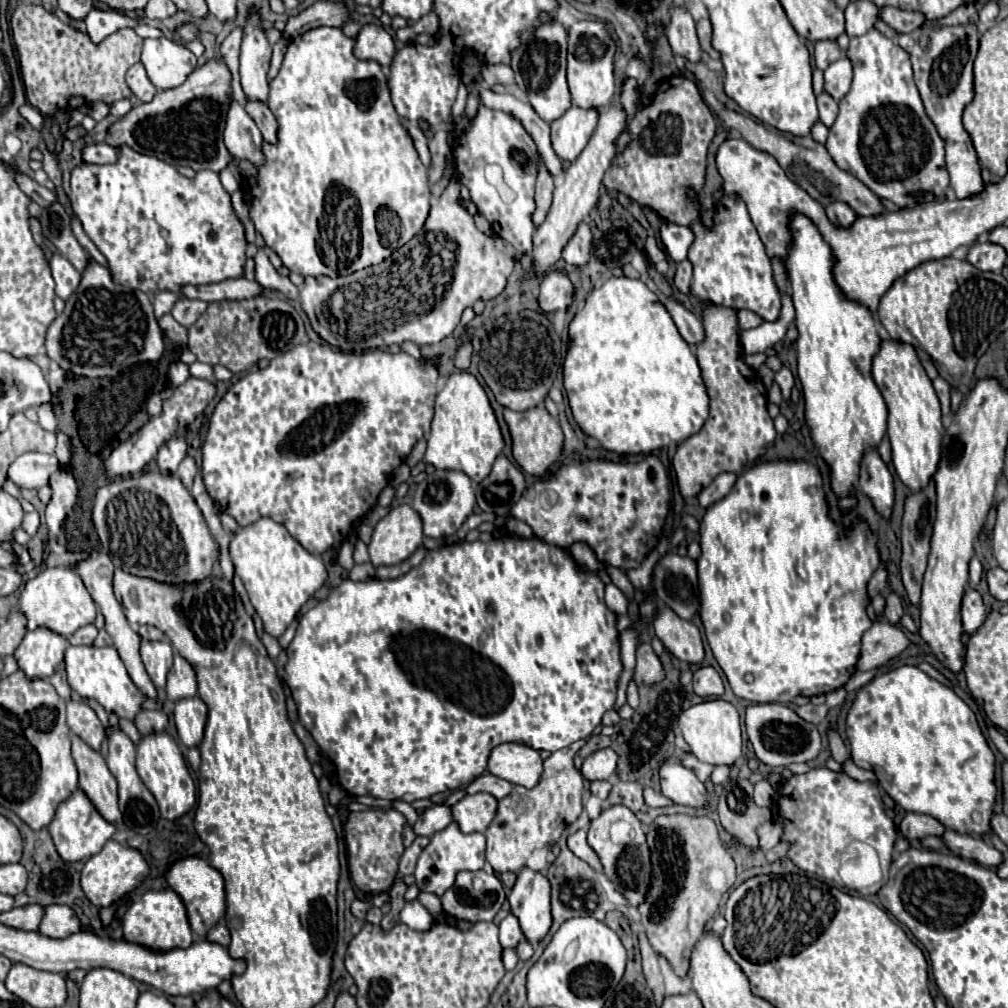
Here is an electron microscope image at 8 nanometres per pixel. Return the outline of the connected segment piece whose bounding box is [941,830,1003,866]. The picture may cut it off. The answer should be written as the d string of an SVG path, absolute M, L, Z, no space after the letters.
M945 830L941 834L943 844L957 856L975 860L977 864L983 866L999 866L1003 862L1003 856L999 850L989 846L985 840L969 836L969 834L959 834L955 830Z

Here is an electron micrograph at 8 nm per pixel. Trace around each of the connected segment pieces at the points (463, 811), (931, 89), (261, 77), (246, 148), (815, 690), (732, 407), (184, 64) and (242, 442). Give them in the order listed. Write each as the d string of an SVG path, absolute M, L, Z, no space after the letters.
M487 792L467 794L453 806L453 820L459 824L461 832L485 832L497 814L497 804L499 800Z
M975 24L965 26L941 26L941 28L917 28L909 34L901 34L897 44L911 56L913 78L921 94L923 106L939 136L945 140L945 162L949 170L951 186L957 198L967 198L983 190L979 160L971 144L969 134L961 124L963 108L973 100L973 60L979 48L979 32Z
M253 14L247 20L243 42L241 42L241 56L239 56L239 74L241 86L247 94L247 100L269 100L269 58L271 58L271 44L265 38L263 28L259 26L259 18Z
M233 100L227 114L225 126L225 146L237 160L249 160L255 168L265 164L265 156L261 152L263 136L255 126L253 118Z
M799 460L799 462L761 462L753 468L749 468L745 474L739 476L737 484L723 500L719 500L707 508L703 522L701 522L699 536L701 536L699 544L703 550L697 560L699 590L701 590L699 614L703 620L705 636L713 650L713 656L719 662L721 670L725 672L735 696L745 698L749 702L757 702L757 704L763 704L763 702L789 704L797 696L827 694L831 690L837 690L839 686L845 686L845 682L855 672L855 664L859 660L861 636L863 636L863 632L867 632L871 628L871 620L865 612L865 606L867 606L865 588L867 588L867 580L879 566L879 546L877 546L877 536L865 522L859 522L849 532L843 532L843 540L839 540L839 526L829 518L819 470L803 460Z
M709 304L703 314L703 326L707 338L697 346L697 360L705 390L709 392L709 416L701 432L681 442L675 456L673 468L677 472L677 484L681 496L687 502L697 500L697 492L707 488L717 474L735 472L765 454L767 444L775 440L773 420L767 414L767 390L761 378L741 360L739 328L733 308Z
M145 38L141 62L149 80L159 90L183 84L193 72L193 66L197 66L195 54L169 38Z
M309 340L307 344L299 344L297 348L293 348L293 350L289 350L289 352L285 352L285 356L277 356L277 358L273 358L271 362L269 362L269 366L267 368L261 368L261 370L255 370L255 372L247 372L241 380L237 380L235 384L231 384L229 388L227 388L227 392L225 392L225 396L219 400L219 404L215 406L215 410L213 410L213 414L211 414L211 418L209 418L209 430L207 430L207 438L205 438L205 442L203 442L203 466L201 466L201 474L203 474L203 482L205 482L205 488L207 488L207 494L219 504L219 508L221 510L225 510L227 514L231 514L235 520L237 520L237 524L239 526L249 526L249 524L253 524L253 522L257 522L259 518L271 518L271 520L275 520L275 522L279 522L279 524L283 524L285 528L287 528L287 532L307 550L307 552L311 552L311 554L323 554L323 552L327 552L329 548L333 548L333 546L337 546L337 544L341 544L341 540L351 532L351 530L355 530L355 526L357 526L357 522L373 508L373 504L377 504L377 496L381 494L381 490L389 484L389 480L391 480L391 474L405 462L405 458L409 456L409 452L413 450L413 446L429 432L429 424L431 424L431 418L433 418L433 400L435 400L435 396L437 396L437 390L439 390L439 366L437 366L437 362L439 362L439 358L435 358L433 360L433 364L431 364L431 360L429 358L421 358L421 360L417 360L417 358L413 358L413 356L409 356L407 352L385 352L385 350L367 350L367 352L361 352L361 354L351 354L351 352L341 352L341 350L337 350L337 348L333 348L333 346L329 346L329 344L319 344L319 342L313 342L313 340Z

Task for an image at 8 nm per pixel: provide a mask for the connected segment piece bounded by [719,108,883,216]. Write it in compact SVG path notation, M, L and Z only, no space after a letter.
M723 108L719 112L719 118L727 128L731 128L733 132L739 132L739 136L743 140L747 140L753 148L771 154L779 162L779 166L785 170L785 174L795 184L799 184L811 198L819 200L823 206L827 206L831 200L841 200L845 204L849 204L855 210L855 214L859 214L859 216L873 216L873 214L883 212L879 196L873 194L853 174L837 168L837 164L833 162L833 158L829 156L825 146L815 142L811 136L789 136L789 132L777 132L775 128L765 126L761 122L755 122L753 118L743 116L739 112L733 112L729 108Z

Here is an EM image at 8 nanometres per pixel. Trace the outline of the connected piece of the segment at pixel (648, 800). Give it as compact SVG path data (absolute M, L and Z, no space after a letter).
M649 786L643 788L643 798L645 798L645 804L651 806L651 808L659 808L659 806L669 806L671 804L663 794L653 792Z

